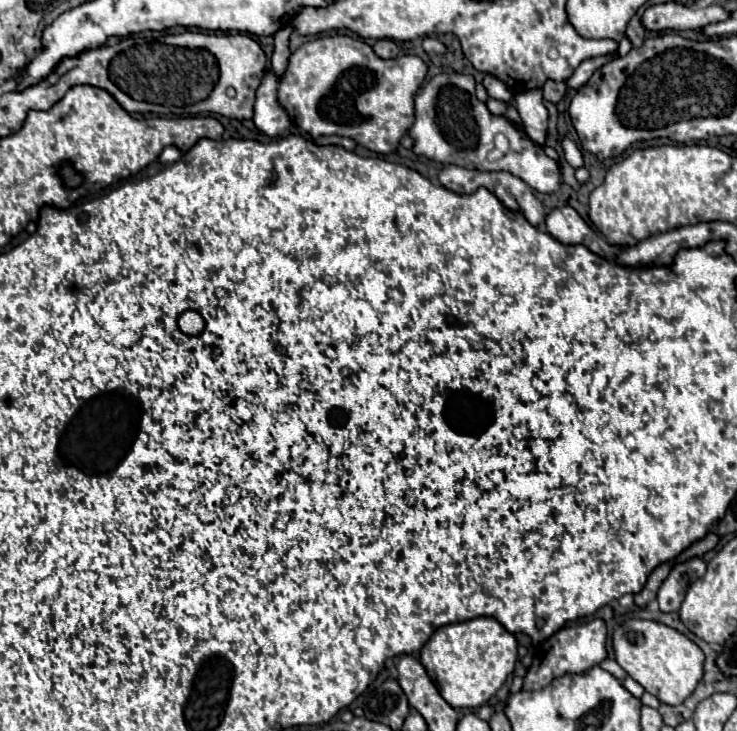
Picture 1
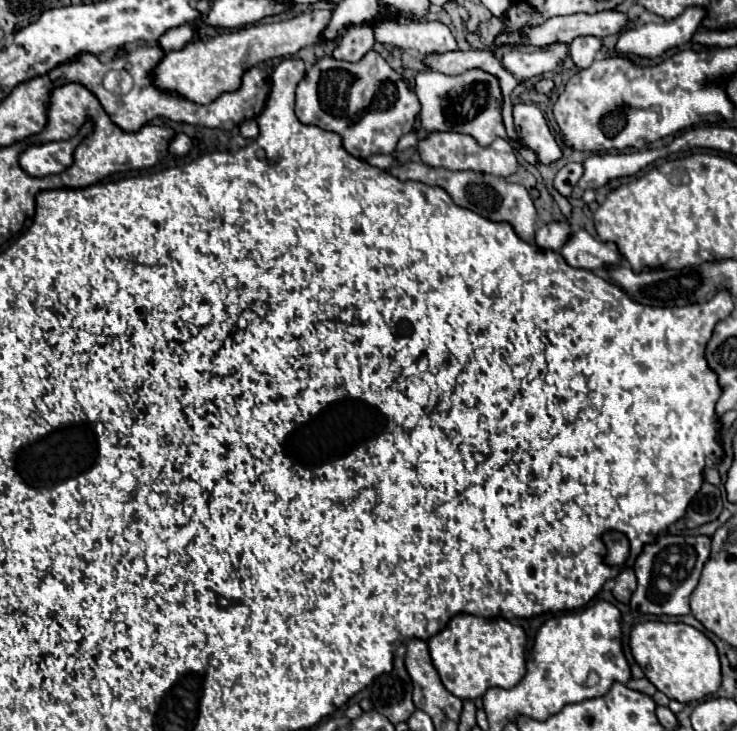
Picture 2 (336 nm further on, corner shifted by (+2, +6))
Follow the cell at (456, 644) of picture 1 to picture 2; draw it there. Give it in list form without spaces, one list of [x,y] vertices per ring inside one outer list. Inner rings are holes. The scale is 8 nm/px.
[[[457,614],[427,644],[443,686],[461,700],[475,700],[493,686],[513,688],[525,676],[525,642],[523,628],[503,618]]]

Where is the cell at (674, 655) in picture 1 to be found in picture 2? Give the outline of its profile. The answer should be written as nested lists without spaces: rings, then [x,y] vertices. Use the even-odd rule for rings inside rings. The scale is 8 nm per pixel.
[[[641,622],[631,630],[629,648],[645,678],[667,698],[681,704],[697,702],[707,694],[713,694],[721,684],[721,662],[715,644],[703,632],[687,624]]]

